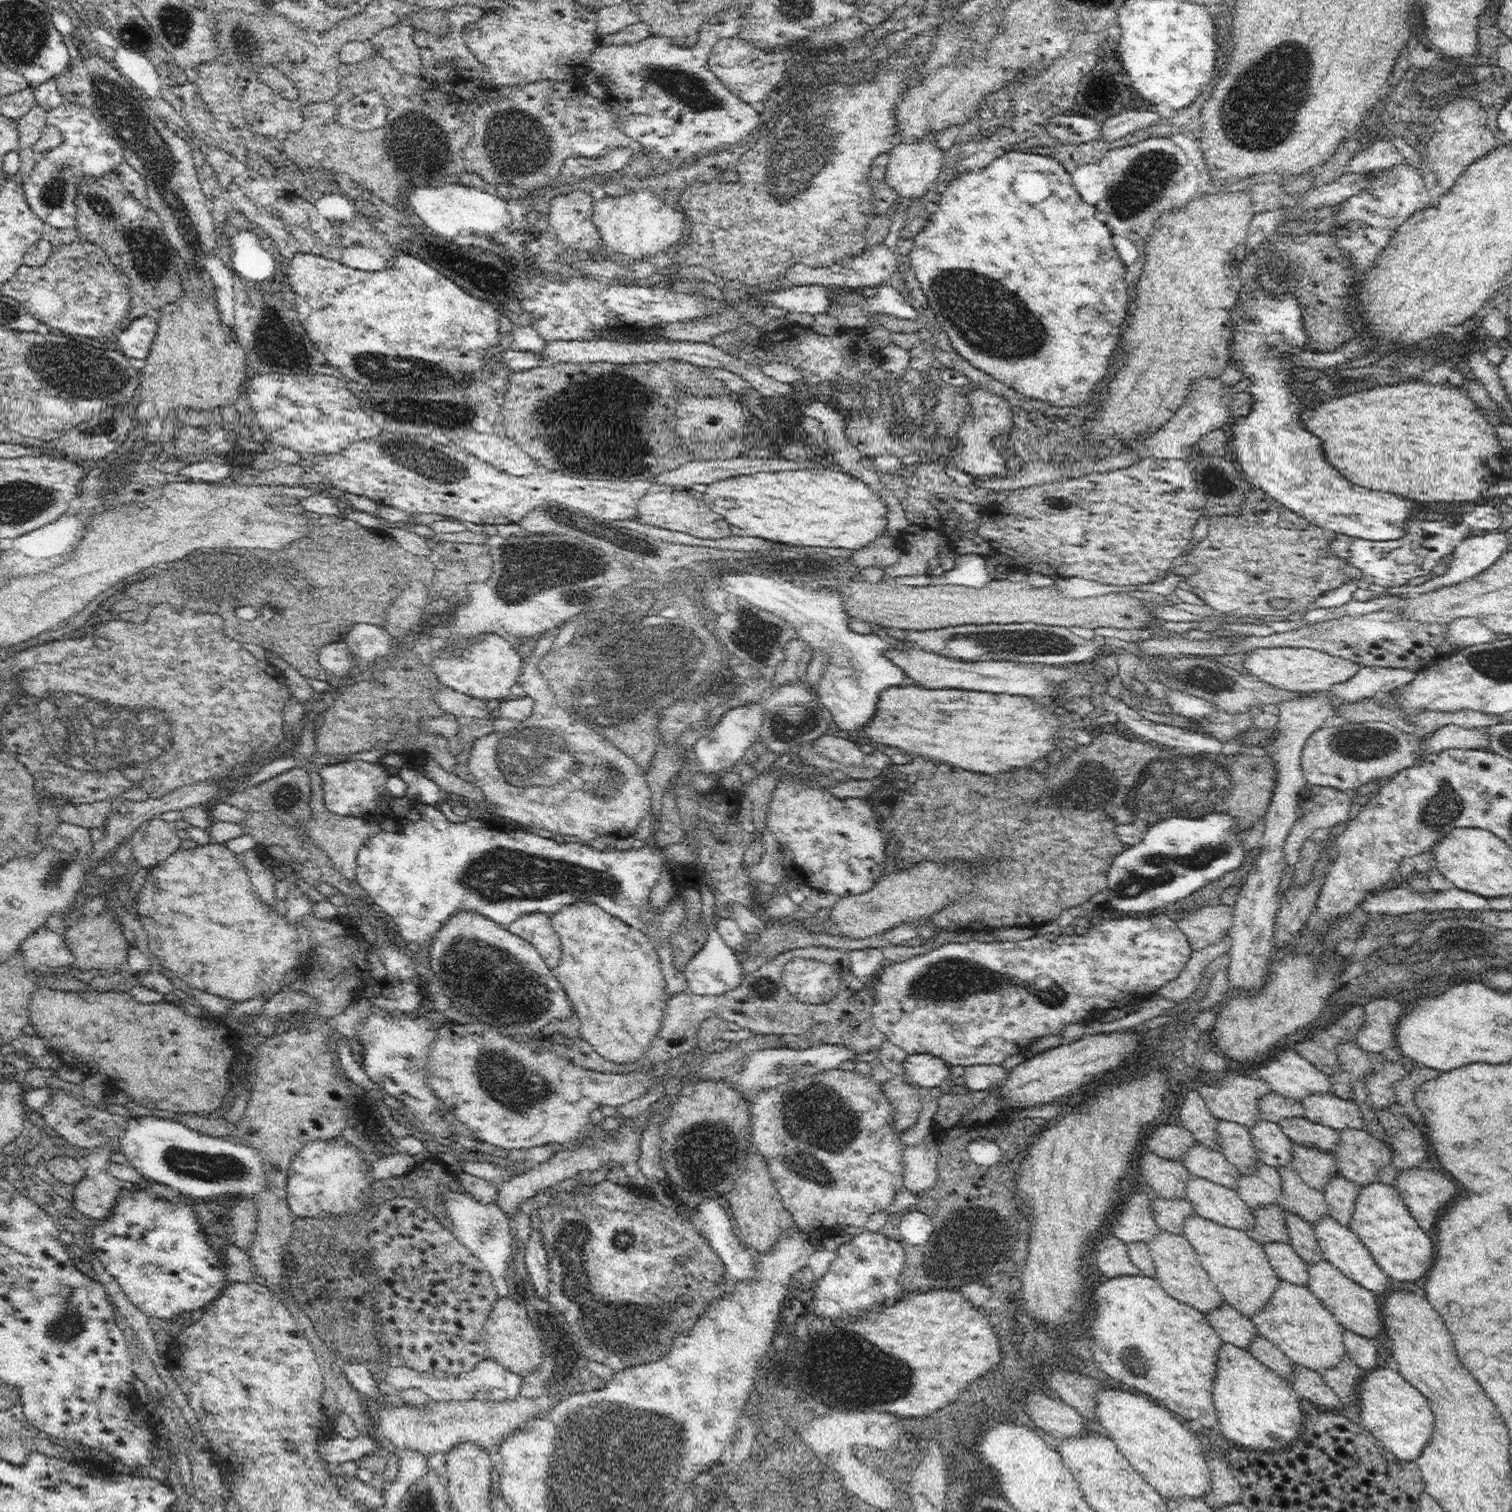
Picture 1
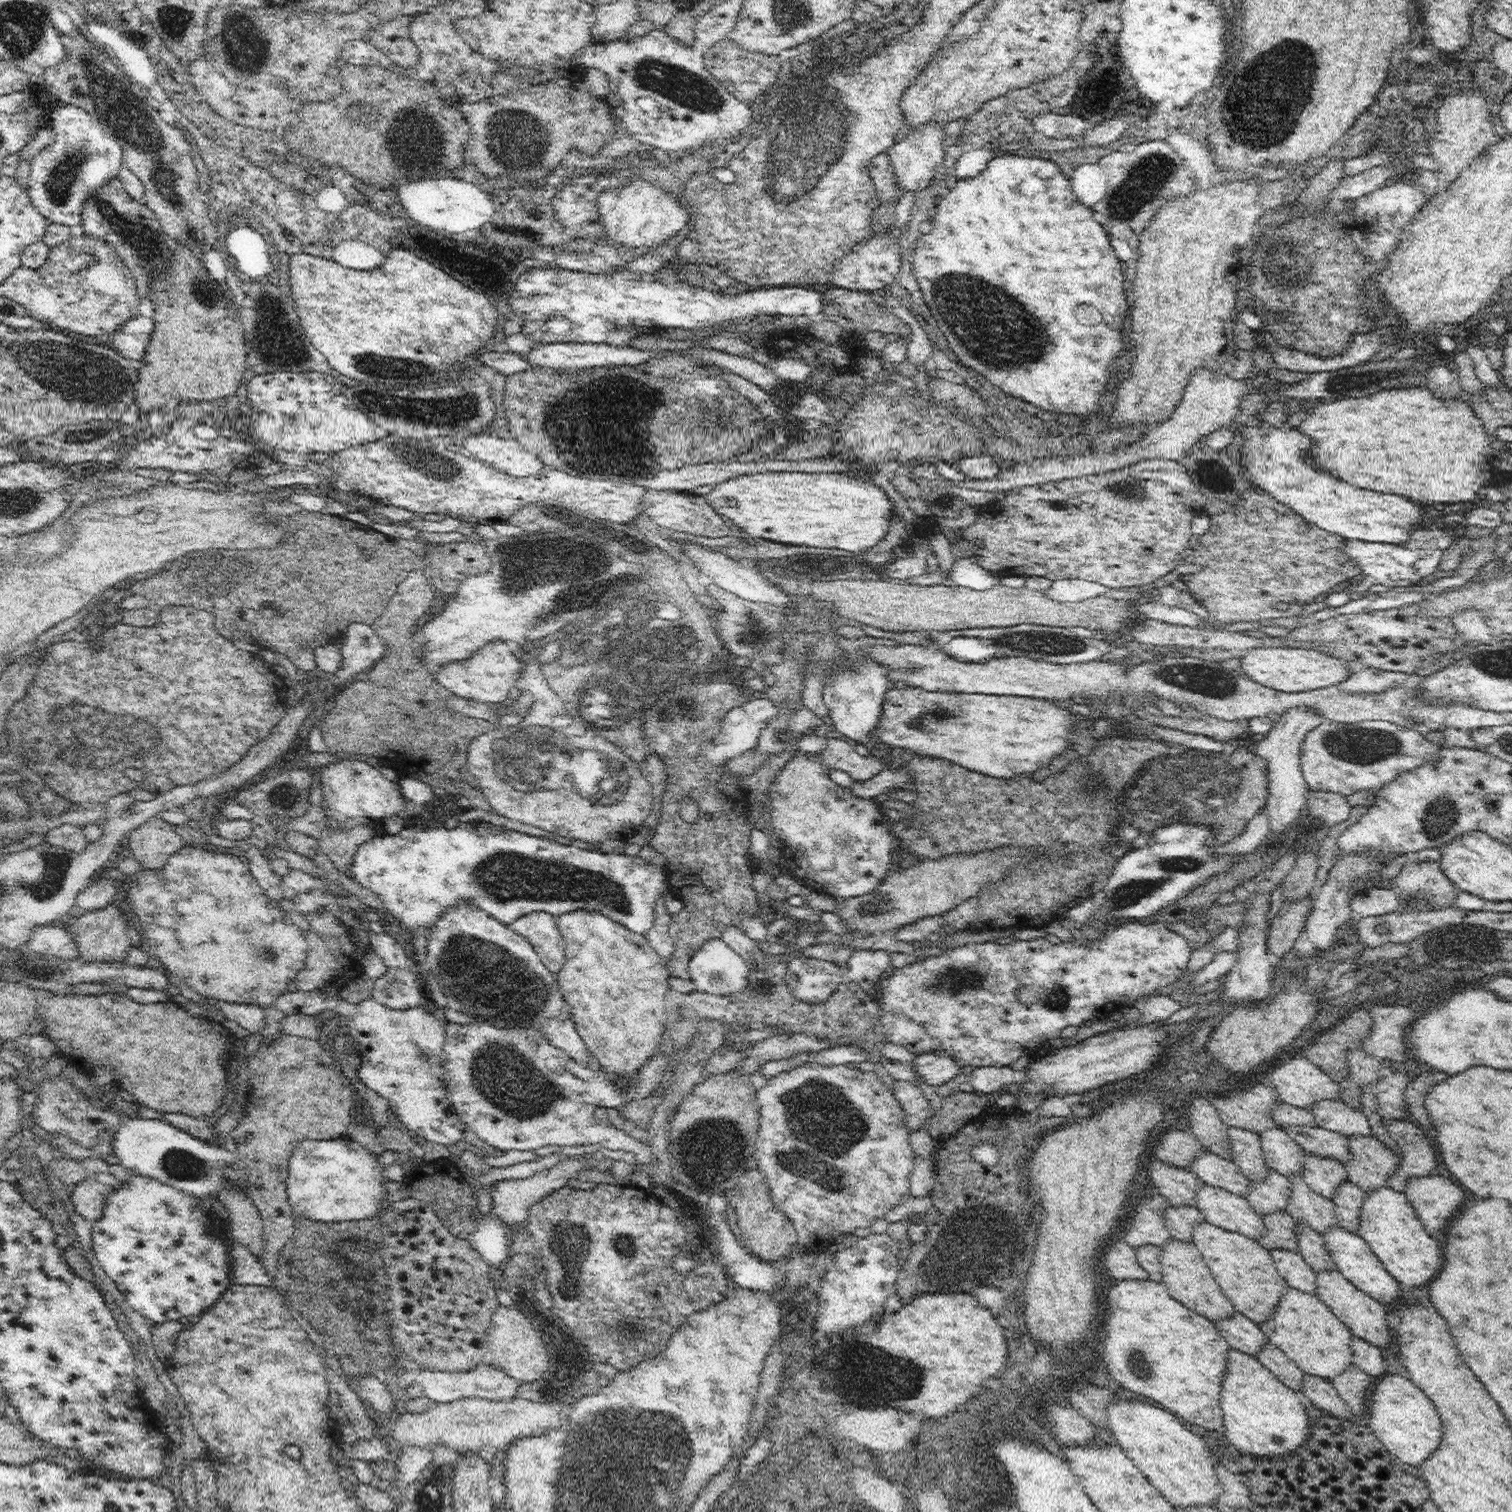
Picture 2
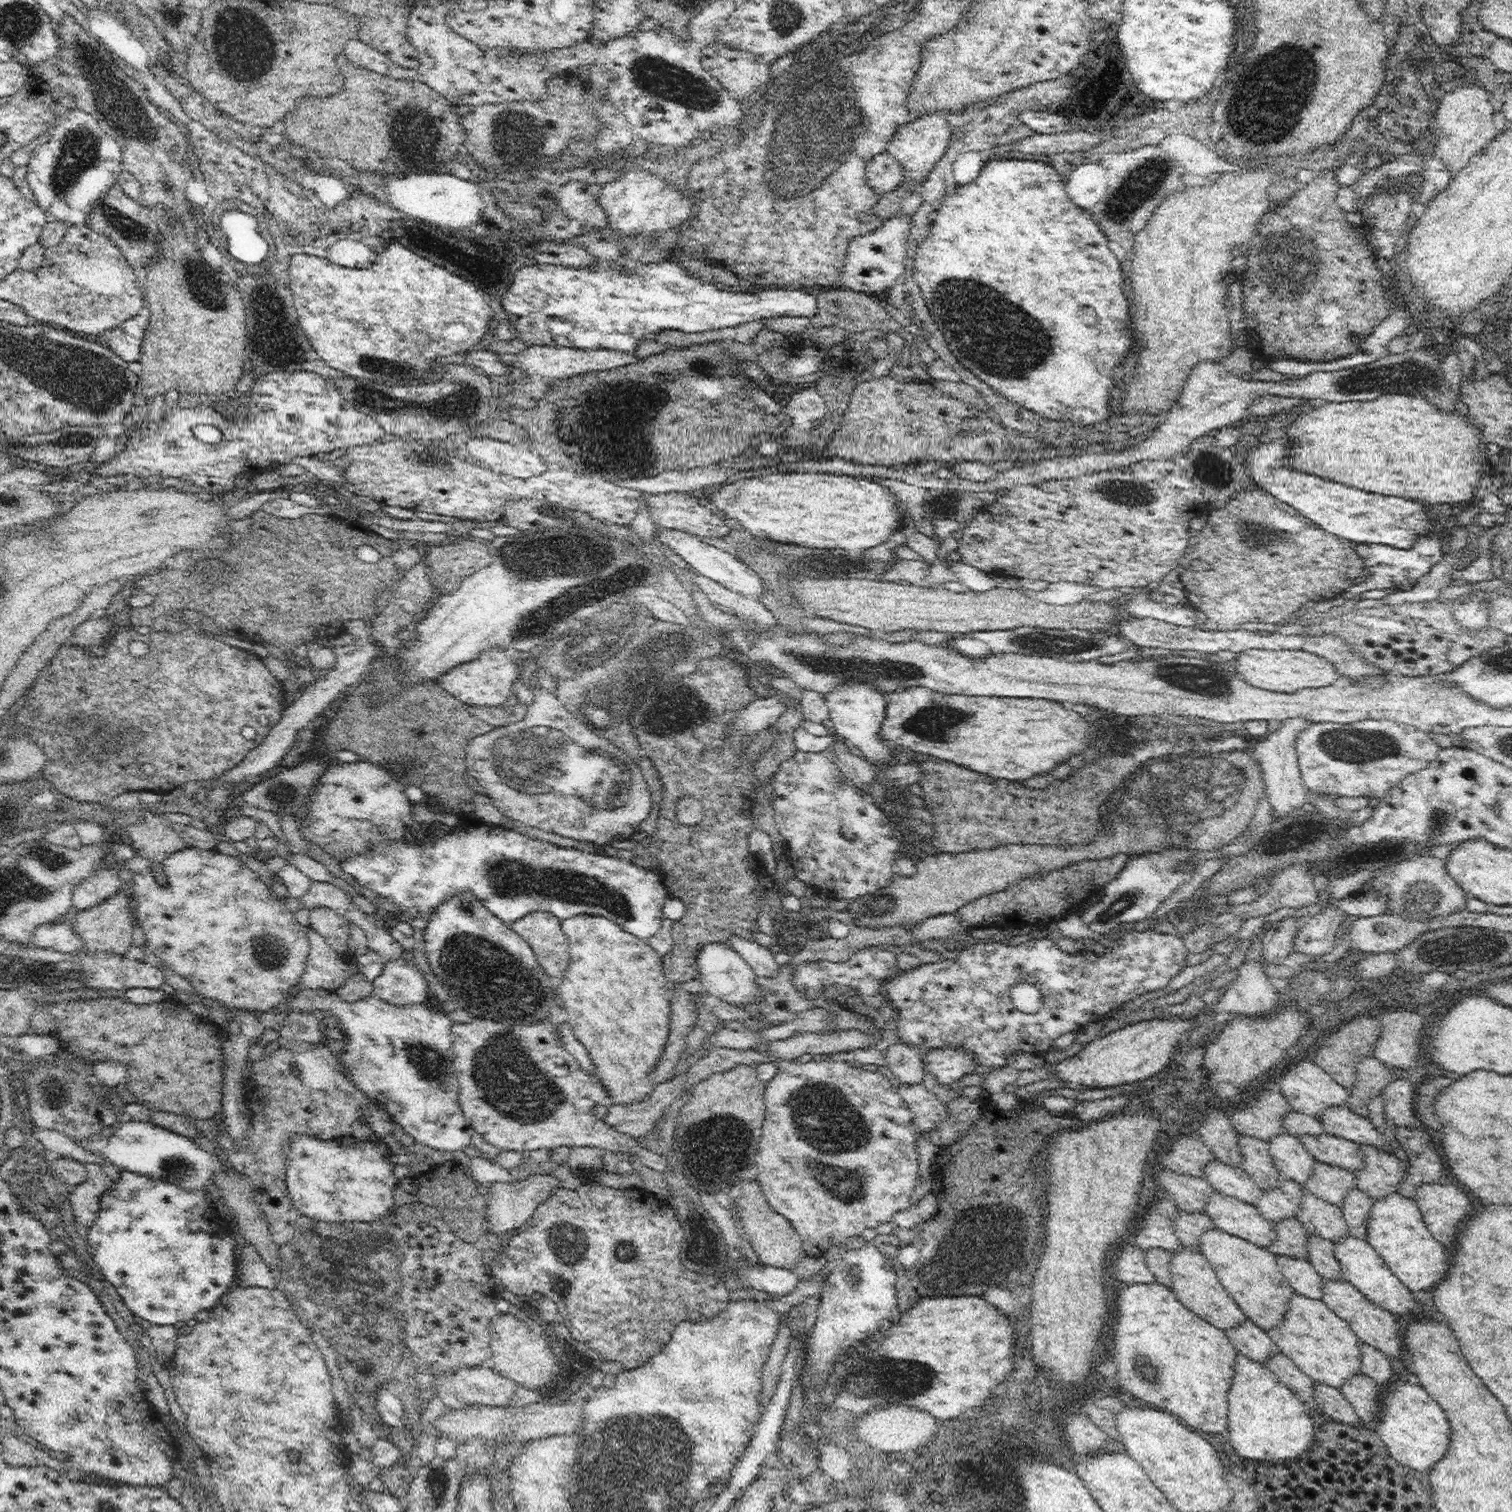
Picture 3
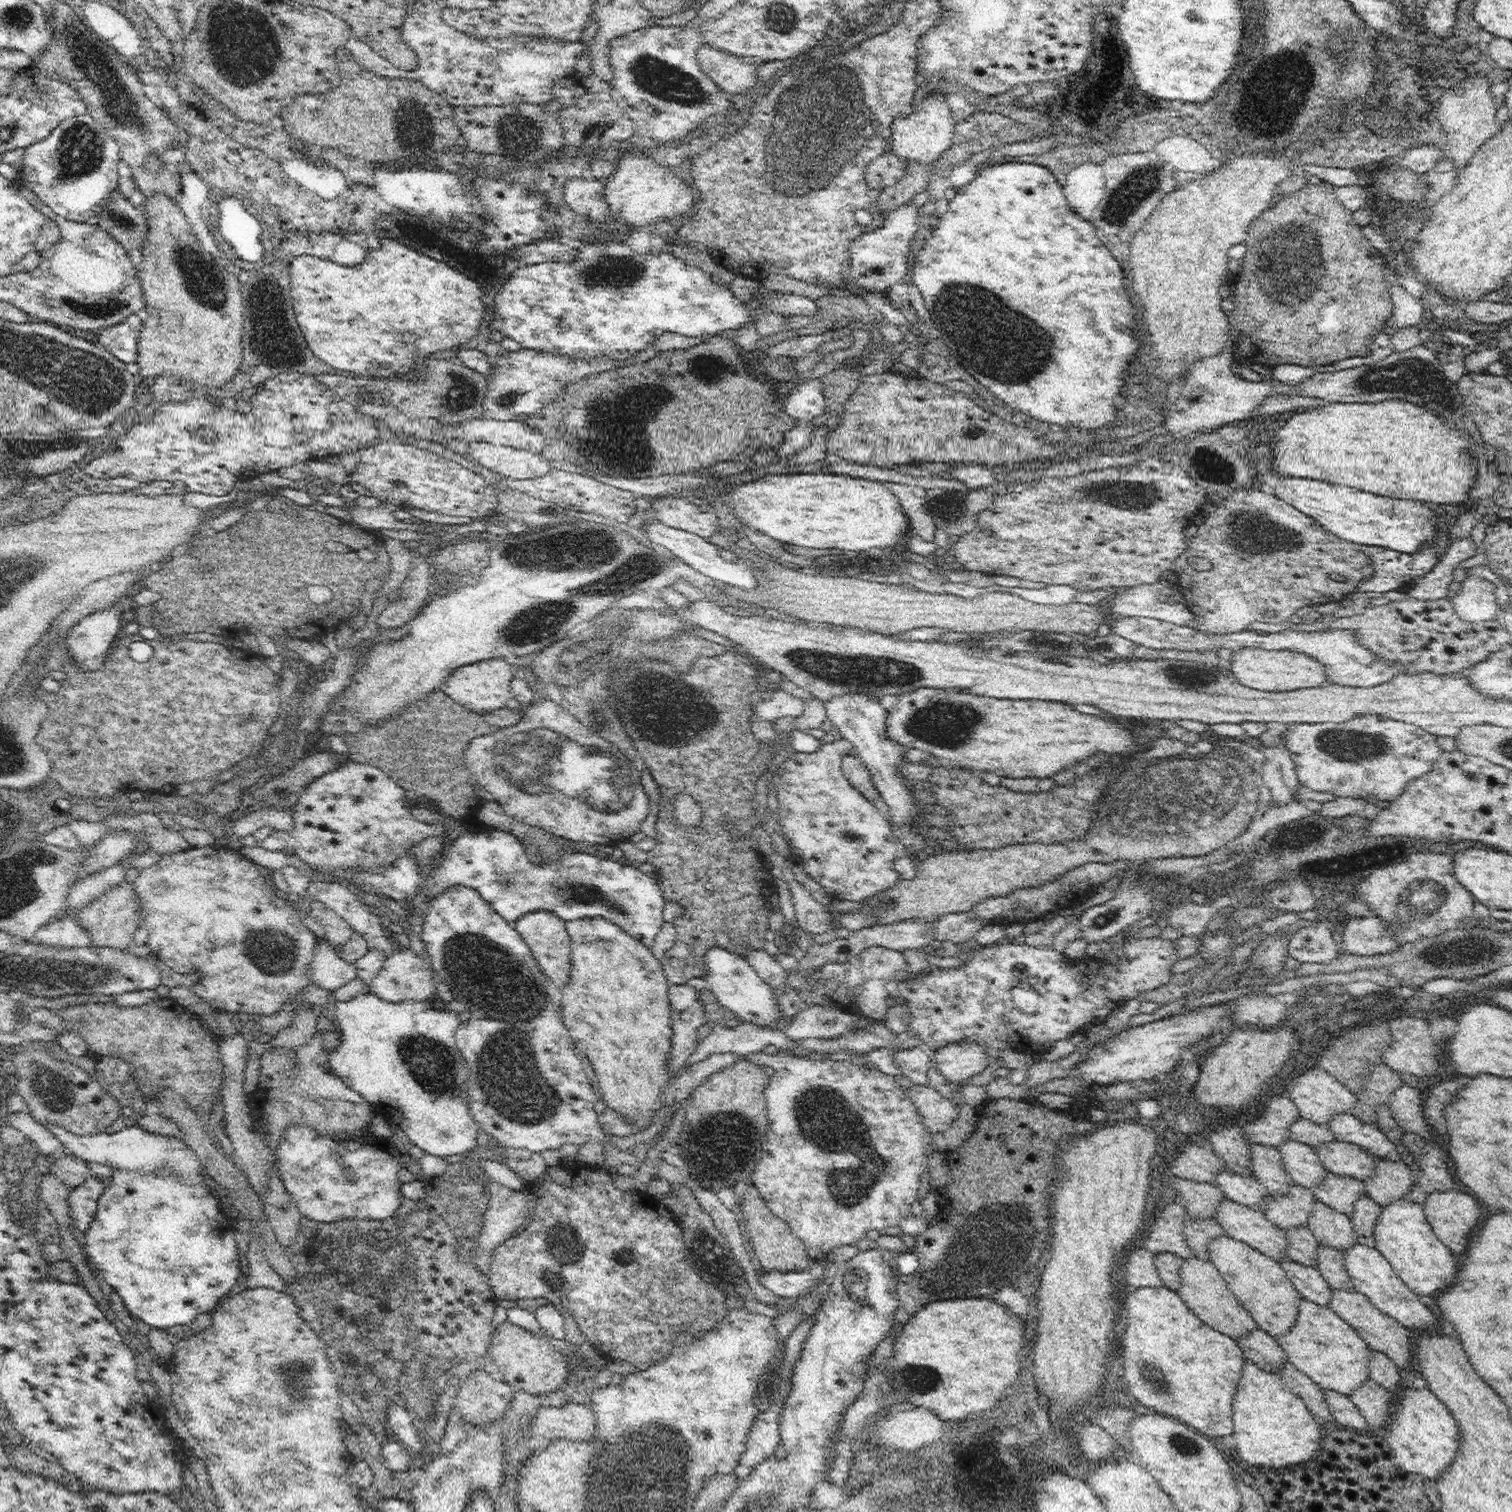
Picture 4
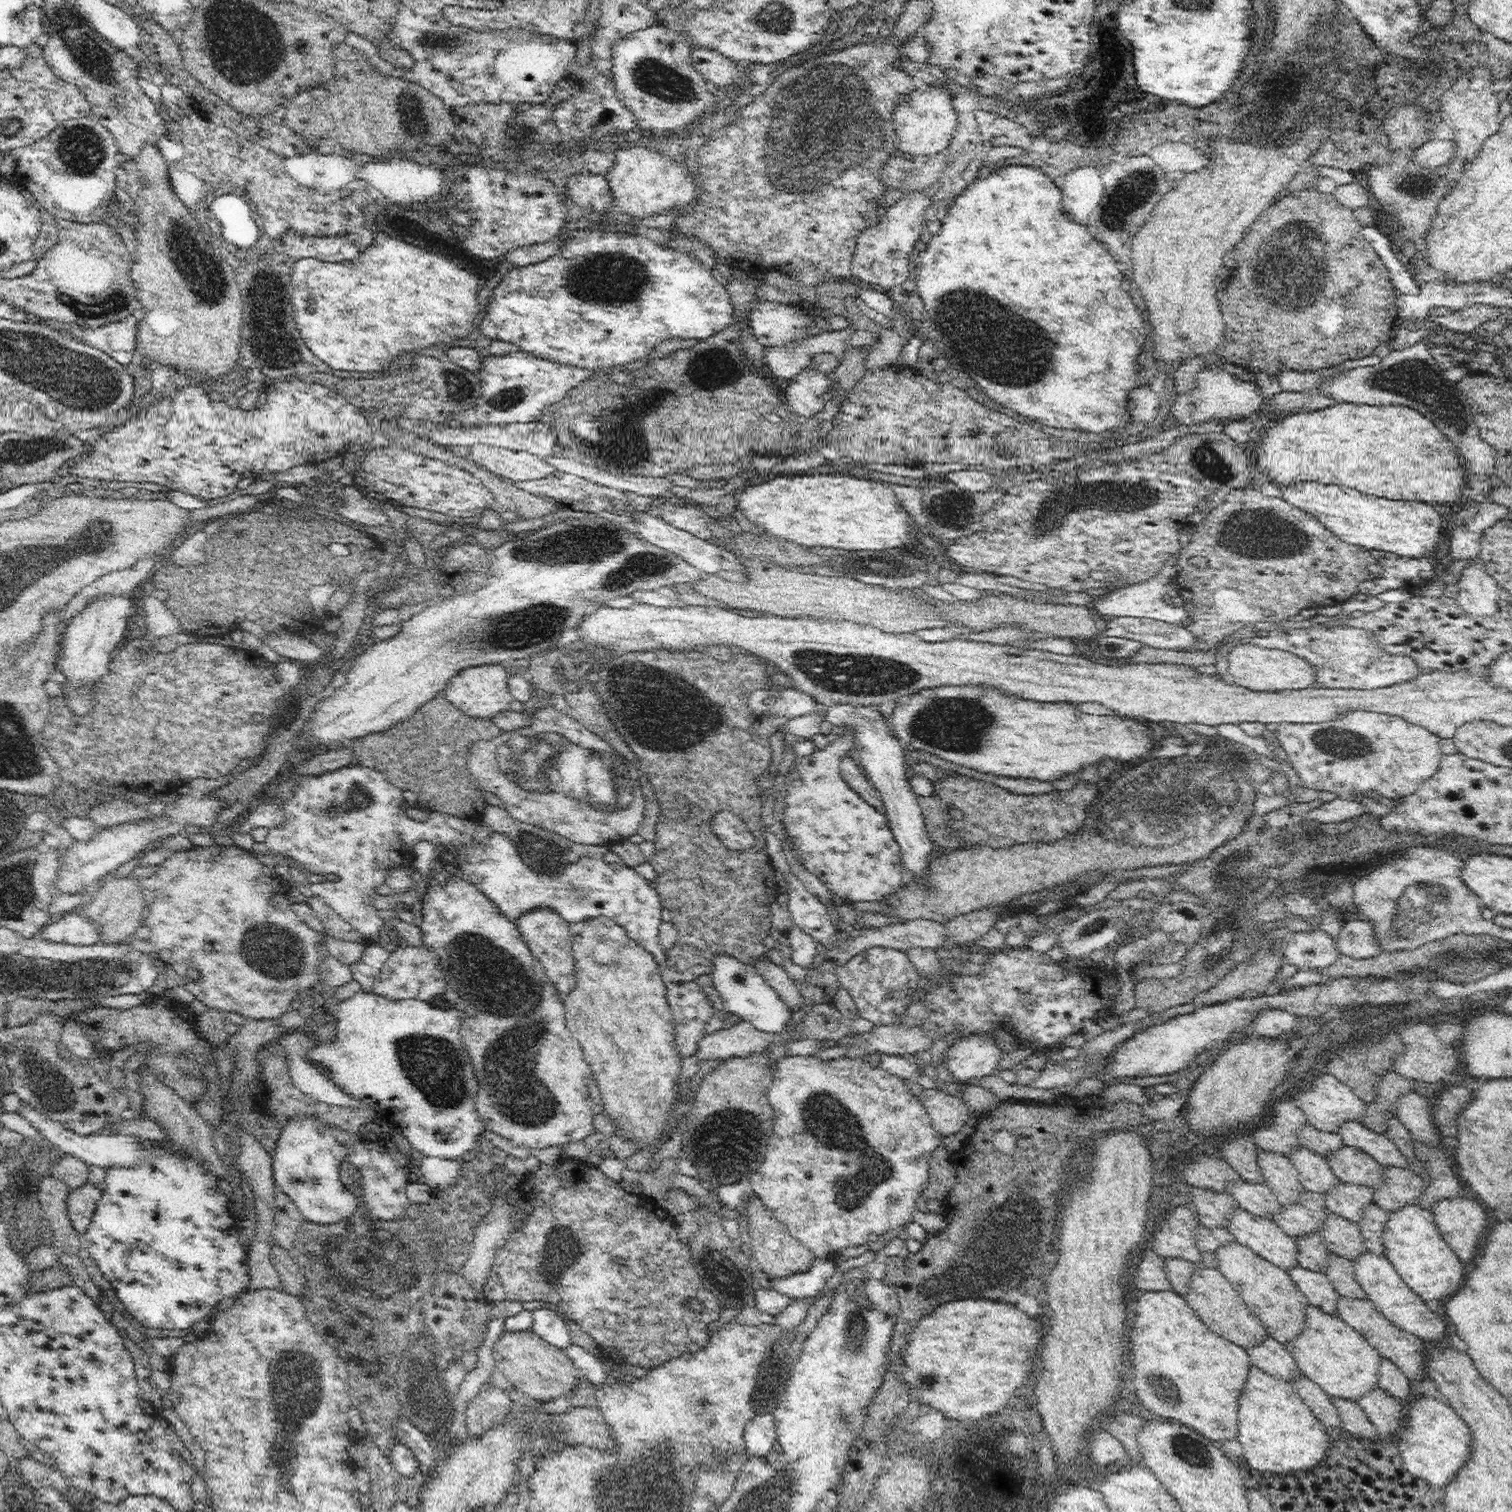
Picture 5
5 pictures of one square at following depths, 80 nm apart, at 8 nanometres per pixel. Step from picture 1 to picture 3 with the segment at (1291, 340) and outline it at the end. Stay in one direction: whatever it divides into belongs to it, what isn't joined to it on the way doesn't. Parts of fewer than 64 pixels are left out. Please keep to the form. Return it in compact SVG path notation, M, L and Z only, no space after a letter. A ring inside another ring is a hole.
M1284 438L1272 439L1268 444L1258 441L1252 454L1247 456L1246 463L1249 465L1254 484L1260 484L1257 487L1264 490L1268 489L1278 500L1289 504L1306 518L1313 520L1329 534L1350 540L1354 544L1386 544L1388 547L1398 548L1400 551L1412 550L1418 540L1431 535L1428 532L1430 516L1428 516L1426 508L1422 506L1422 502L1412 502L1412 500L1394 498L1394 496L1382 496L1382 494L1364 492L1358 488L1348 488L1348 486L1336 486L1336 484L1316 478L1316 476L1285 470L1284 463L1280 460L1284 454L1284 451L1281 450L1284 448L1282 442L1284 442Z

